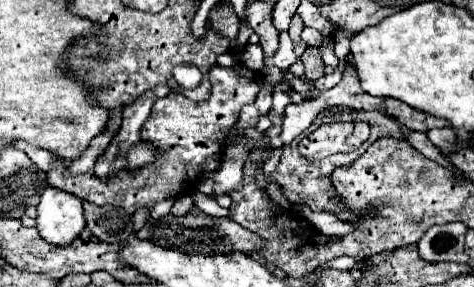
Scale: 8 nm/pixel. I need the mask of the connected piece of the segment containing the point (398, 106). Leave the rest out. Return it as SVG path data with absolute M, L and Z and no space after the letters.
M387 98L385 100L385 106L387 106L387 112L391 116L395 116L399 122L403 122L405 126L409 126L411 130L417 130L417 132L427 132L431 128L445 128L445 126L451 126L447 124L447 120L439 120L435 116L427 116L427 114L421 114L417 112L415 108L395 100L395 98Z

